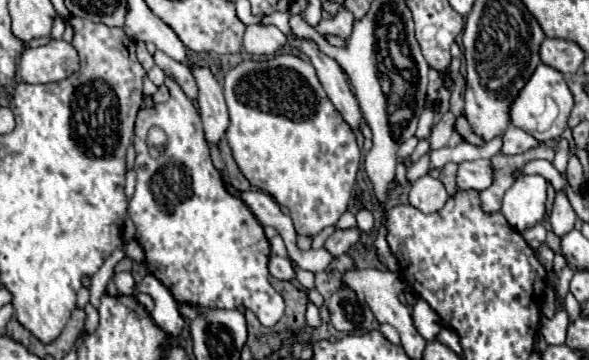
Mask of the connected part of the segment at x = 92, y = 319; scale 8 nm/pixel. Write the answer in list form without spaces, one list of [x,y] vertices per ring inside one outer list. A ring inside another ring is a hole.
[[[86,304],[84,312],[86,312],[86,326],[84,326],[84,334],[88,336],[88,334],[92,334],[92,332],[96,330],[96,326],[98,326],[98,310],[96,310],[92,304]]]

